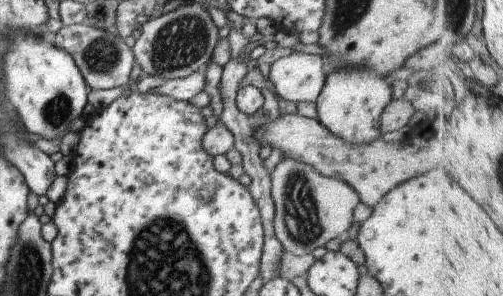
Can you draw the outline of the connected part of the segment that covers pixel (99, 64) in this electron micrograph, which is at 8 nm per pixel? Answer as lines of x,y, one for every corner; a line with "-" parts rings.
86,22
63,25
56,33
54,44
74,59
89,89
120,88
128,82
132,68
137,67
133,49
126,45
124,39
118,40
115,32
94,28

